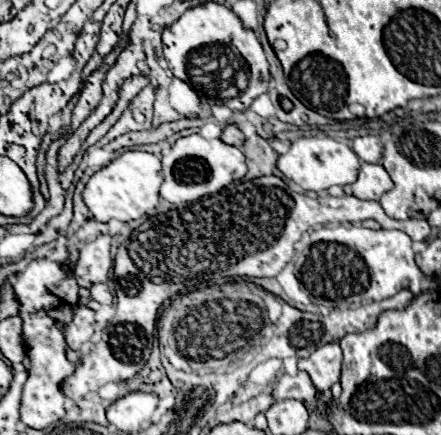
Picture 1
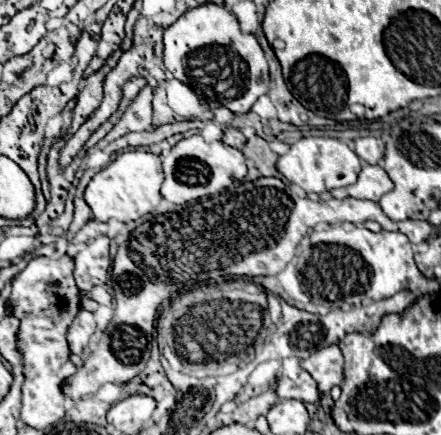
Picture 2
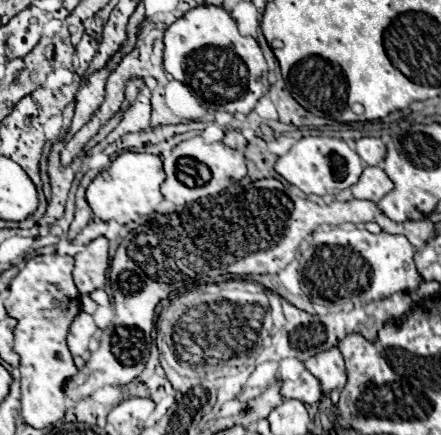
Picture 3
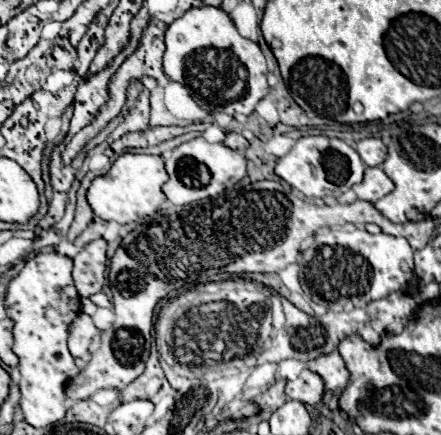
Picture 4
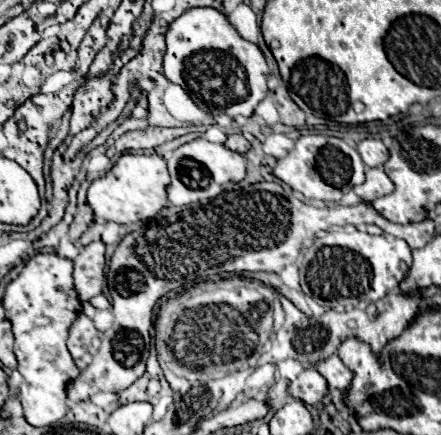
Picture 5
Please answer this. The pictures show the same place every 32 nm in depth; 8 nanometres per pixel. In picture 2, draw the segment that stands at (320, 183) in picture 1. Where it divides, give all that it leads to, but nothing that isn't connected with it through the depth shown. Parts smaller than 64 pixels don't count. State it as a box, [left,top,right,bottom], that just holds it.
[276,136,362,194]

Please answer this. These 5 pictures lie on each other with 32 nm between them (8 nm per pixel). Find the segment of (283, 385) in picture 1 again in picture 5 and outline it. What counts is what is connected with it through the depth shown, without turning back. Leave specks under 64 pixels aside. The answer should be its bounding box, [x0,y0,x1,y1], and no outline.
[288,368,328,404]

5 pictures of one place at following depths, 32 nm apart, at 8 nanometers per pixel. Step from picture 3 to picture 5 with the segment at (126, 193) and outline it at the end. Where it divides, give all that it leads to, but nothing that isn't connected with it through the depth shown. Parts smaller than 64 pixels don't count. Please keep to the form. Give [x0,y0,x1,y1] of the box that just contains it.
[88,154,170,224]

